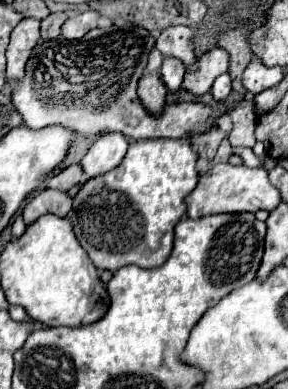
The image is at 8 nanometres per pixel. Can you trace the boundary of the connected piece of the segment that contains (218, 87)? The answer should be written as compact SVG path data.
M223 73L215 79L215 83L211 87L211 95L215 101L223 103L229 97L229 93L231 93L231 77L229 77L229 73Z

